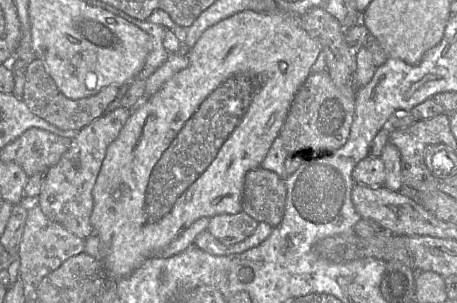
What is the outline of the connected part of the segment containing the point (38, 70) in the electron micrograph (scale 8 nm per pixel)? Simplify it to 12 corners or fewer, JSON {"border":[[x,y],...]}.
{"border":[[41,59],[27,67],[21,100],[61,130],[102,116],[121,85],[69,99]]}

